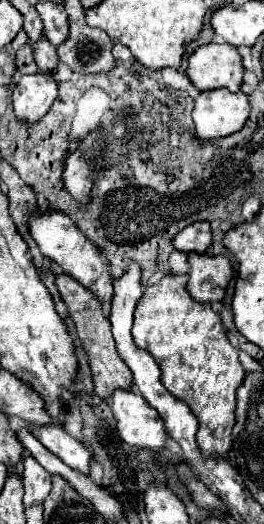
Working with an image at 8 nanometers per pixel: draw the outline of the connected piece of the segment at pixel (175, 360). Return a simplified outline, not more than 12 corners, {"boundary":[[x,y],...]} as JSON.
{"boundary":[[187,275],[145,287],[133,339],[225,455],[245,379],[211,303]]}

